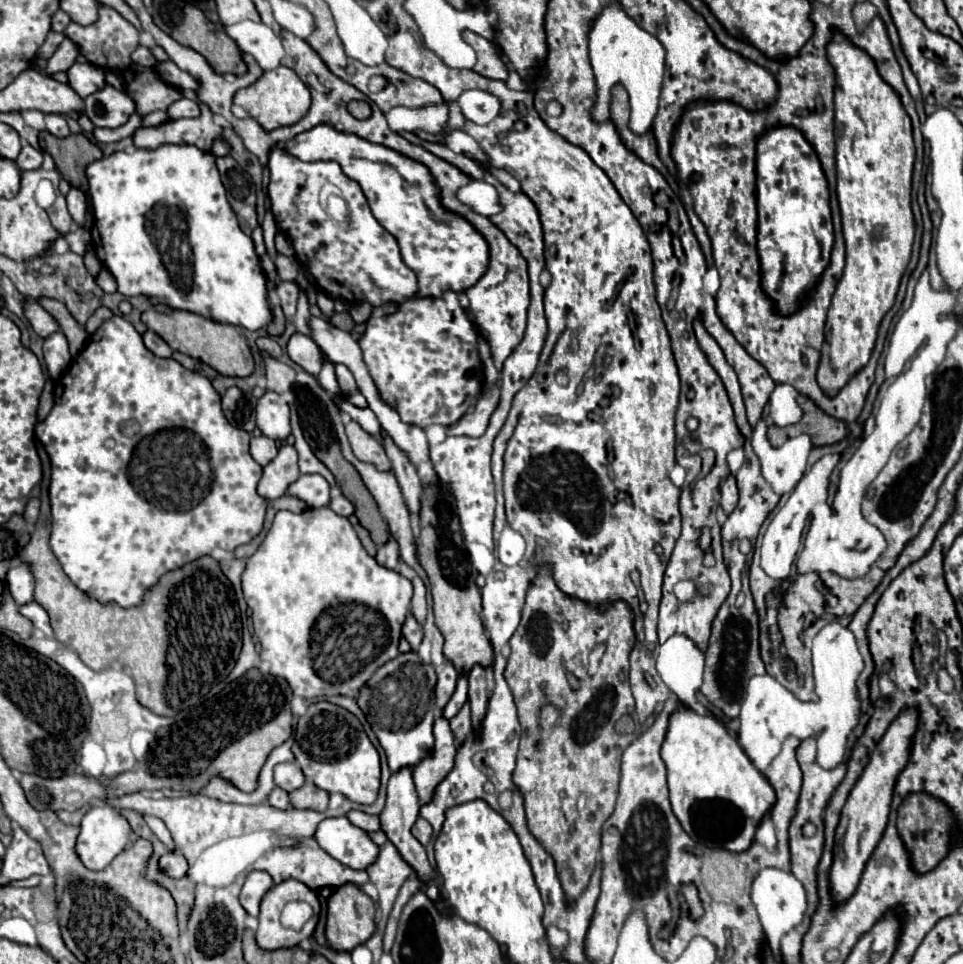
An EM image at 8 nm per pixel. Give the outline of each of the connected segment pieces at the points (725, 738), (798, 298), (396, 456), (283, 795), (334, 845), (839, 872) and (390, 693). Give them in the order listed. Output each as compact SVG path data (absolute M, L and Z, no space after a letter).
M680 709L670 717L662 745L668 769L672 811L688 835L706 847L746 851L762 817L776 803L776 791L752 765L738 741L714 717L702 717L692 709Z
M778 125L764 131L756 141L756 203L758 203L758 253L762 267L762 285L768 297L776 301L780 313L792 313L796 305L806 301L808 289L816 285L820 273L830 261L834 243L832 215L828 205L828 181L822 171L820 159L800 129Z
M384 433L384 449L388 459L392 461L392 471L398 479L398 485L402 489L404 495L404 503L408 507L410 513L418 515L420 513L420 497L422 497L422 483L420 477L414 469L414 465L408 461L408 457L404 457L404 453L400 453L400 449L396 449L396 445L392 445L392 439Z
M276 787L270 795L268 795L268 803L276 809L288 809L290 807L290 799L288 799L288 793L280 787Z
M328 817L320 821L314 839L326 853L352 869L366 869L376 861L378 845L372 843L366 831L352 825L348 817Z
M908 707L896 717L896 721L888 727L884 737L878 741L876 749L870 753L870 761L864 773L860 775L858 783L850 791L850 797L842 809L842 817L836 829L834 863L830 869L832 893L836 893L836 901L844 901L844 897L850 897L856 891L860 873L864 871L866 861L870 859L872 851L876 849L886 829L894 785L896 785L900 771L910 759L910 749L912 749L912 739L914 739L916 729L918 729L918 709Z
M414 651L400 653L396 659L382 665L368 685L360 691L358 705L364 711L372 731L376 733L380 745L386 751L388 765L396 773L404 767L414 769L426 757L432 755L434 749L434 687L436 687L436 673L434 667L424 663Z

